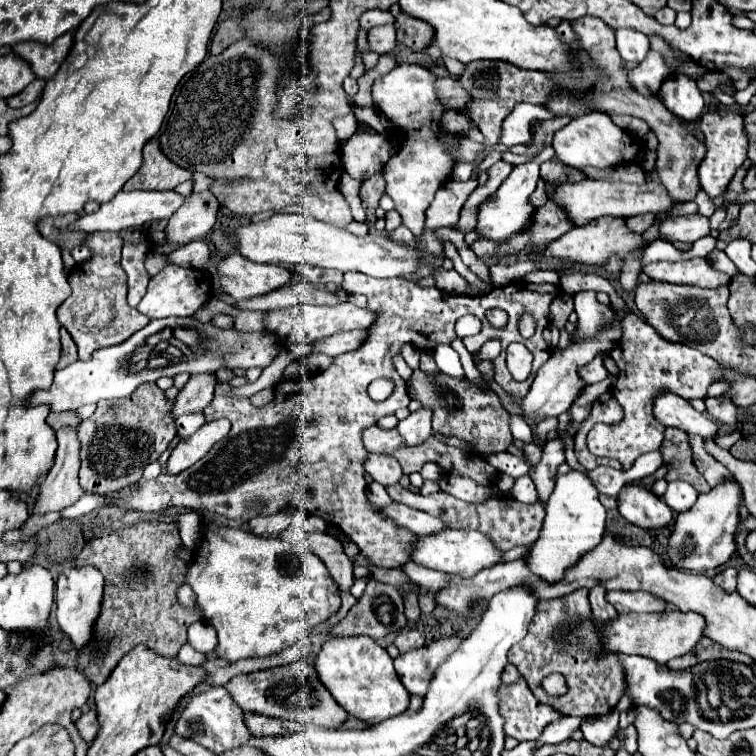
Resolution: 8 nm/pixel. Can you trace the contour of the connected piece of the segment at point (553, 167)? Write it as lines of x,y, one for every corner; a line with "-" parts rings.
556,157
542,163
540,173
542,173
542,177
546,177
550,181
582,181
582,179
586,179
584,171
580,171
576,167
568,167
562,161
558,161

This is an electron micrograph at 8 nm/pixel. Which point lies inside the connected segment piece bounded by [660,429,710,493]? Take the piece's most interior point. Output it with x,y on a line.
675,450

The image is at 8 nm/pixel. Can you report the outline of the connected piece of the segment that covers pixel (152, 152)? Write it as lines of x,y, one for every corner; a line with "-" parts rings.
150,139
144,145
144,163
140,171
124,185
124,191
134,191
134,189
150,189
150,191
168,191
174,189
176,185
192,179
192,173
178,167
176,163
168,161
164,153
160,153
158,139

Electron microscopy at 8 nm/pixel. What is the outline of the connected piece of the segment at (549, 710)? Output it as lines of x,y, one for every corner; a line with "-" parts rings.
524,677
510,685
500,683
498,699
498,709
504,717
504,735
518,741
538,741
546,725
564,717
558,709
538,703

